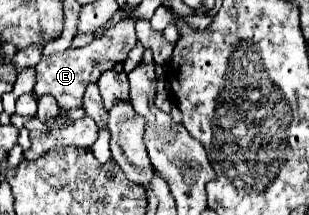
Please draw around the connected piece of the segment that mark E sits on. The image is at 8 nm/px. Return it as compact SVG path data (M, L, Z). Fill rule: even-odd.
M124 18L114 28L108 28L106 34L98 40L92 40L84 48L68 48L62 54L42 58L36 66L36 94L52 94L60 108L82 108L82 96L90 82L96 82L98 76L106 70L112 70L116 62L124 62L130 48L136 44L136 32L134 32L134 18Z

